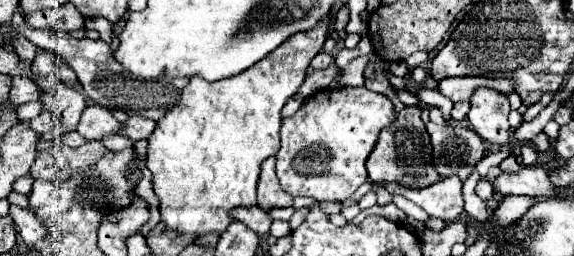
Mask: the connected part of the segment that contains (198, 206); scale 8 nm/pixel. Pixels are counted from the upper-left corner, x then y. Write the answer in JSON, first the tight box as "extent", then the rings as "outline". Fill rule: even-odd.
{"extent":[146,17,330,235],"outline":[[[324,17],[314,29],[298,33],[286,39],[282,49],[274,49],[266,61],[258,61],[238,77],[228,77],[216,83],[208,83],[202,77],[192,77],[190,85],[184,89],[182,99],[176,107],[166,113],[164,119],[156,123],[154,133],[148,139],[146,167],[152,171],[154,193],[160,199],[160,217],[166,229],[190,235],[222,235],[234,221],[230,215],[236,207],[256,205],[256,183],[260,175],[260,165],[266,157],[272,157],[280,149],[280,121],[284,103],[300,89],[310,59],[322,51],[328,37],[330,19]]]}

